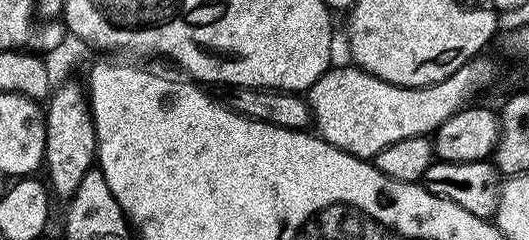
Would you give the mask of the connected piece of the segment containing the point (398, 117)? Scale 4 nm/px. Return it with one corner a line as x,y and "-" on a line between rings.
485,54
474,56
459,66
455,74
443,78
443,82
422,88
404,88
383,82
356,66
330,67
309,87
307,93
316,135
331,146
367,161
372,161
379,150
387,150
391,142
400,142
402,138
429,136
439,126
443,126
447,118
466,107
476,92
483,91
492,82
493,68
487,57

